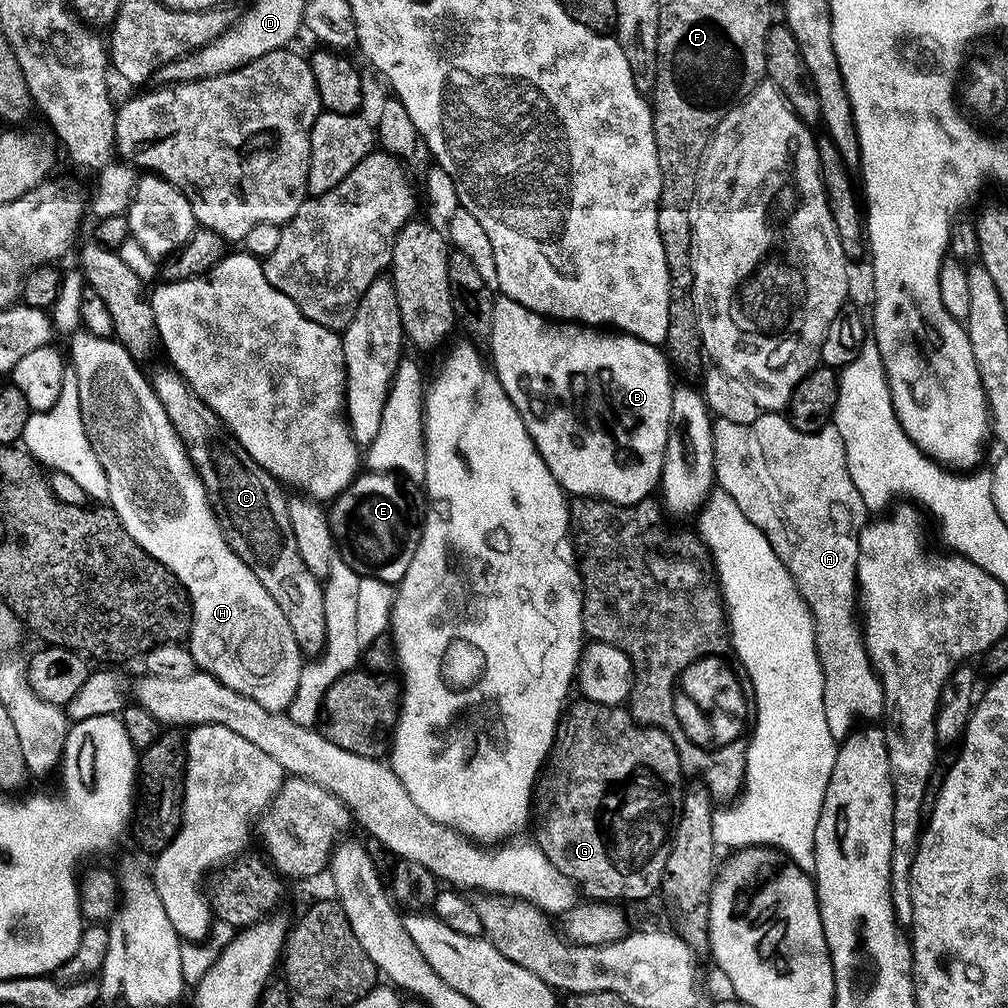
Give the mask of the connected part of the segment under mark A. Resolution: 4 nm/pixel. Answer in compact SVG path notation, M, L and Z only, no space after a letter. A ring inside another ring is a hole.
M764 412L749 424L720 418L712 426L712 467L719 491L730 494L730 498L738 502L738 510L766 534L770 546L774 546L774 554L782 558L812 615L816 653L824 679L826 726L830 726L832 737L842 742L861 722L876 722L879 716L881 719L885 715L884 687L868 656L858 619L856 563L866 509L862 494L858 494L846 466L842 434L838 434L835 426L819 428L816 432L800 432L788 421L787 415L775 412Z

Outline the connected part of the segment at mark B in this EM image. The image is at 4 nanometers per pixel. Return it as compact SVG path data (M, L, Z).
M506 295L493 299L492 305L494 314L492 315L492 331L490 333L490 341L492 340L491 367L494 369L496 377L500 379L500 385L506 390L510 402L514 402L538 454L546 462L550 474L554 474L560 487L573 497L595 496L597 500L609 500L611 504L636 504L640 500L649 499L659 485L660 475L664 469L664 451L668 441L668 423L672 409L674 381L672 381L671 374L668 373L670 364L665 353L657 345L647 344L638 338L621 334L615 330L601 330L599 327L585 326L579 322L557 322L549 317L540 316L526 306L514 302Z

